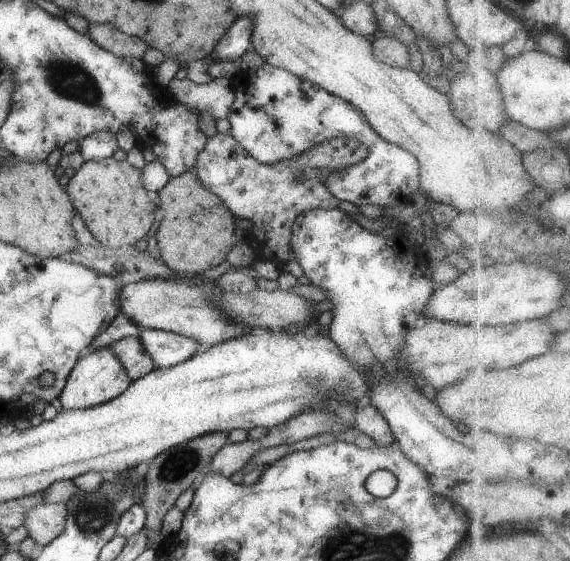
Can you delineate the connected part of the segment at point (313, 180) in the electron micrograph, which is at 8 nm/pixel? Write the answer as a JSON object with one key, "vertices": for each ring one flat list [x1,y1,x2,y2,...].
{"vertices":[[217,133,207,139,192,171,199,183,220,198,236,219,252,221,258,229,266,232,268,255,264,257,274,261,282,271,288,259,297,261,290,250,292,225,296,217,314,208,337,208,338,200,326,190,325,179,332,174,332,170,358,164,366,157,366,147,356,139,335,138,294,160,260,164,238,146,231,134]]}

